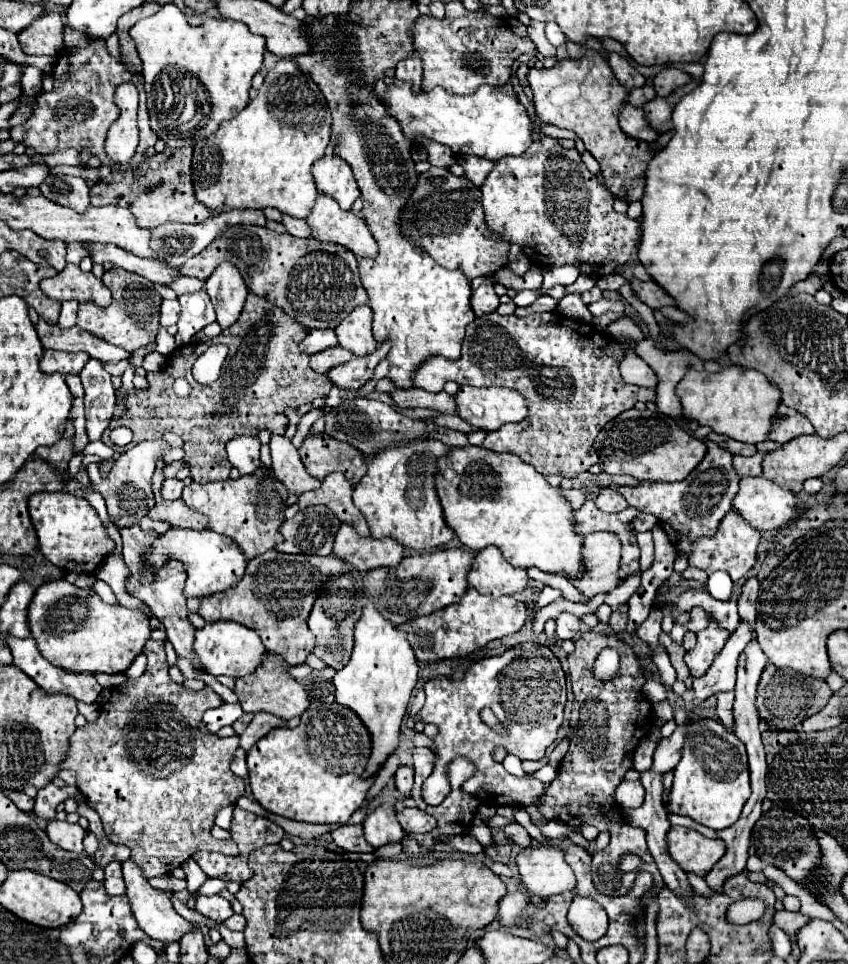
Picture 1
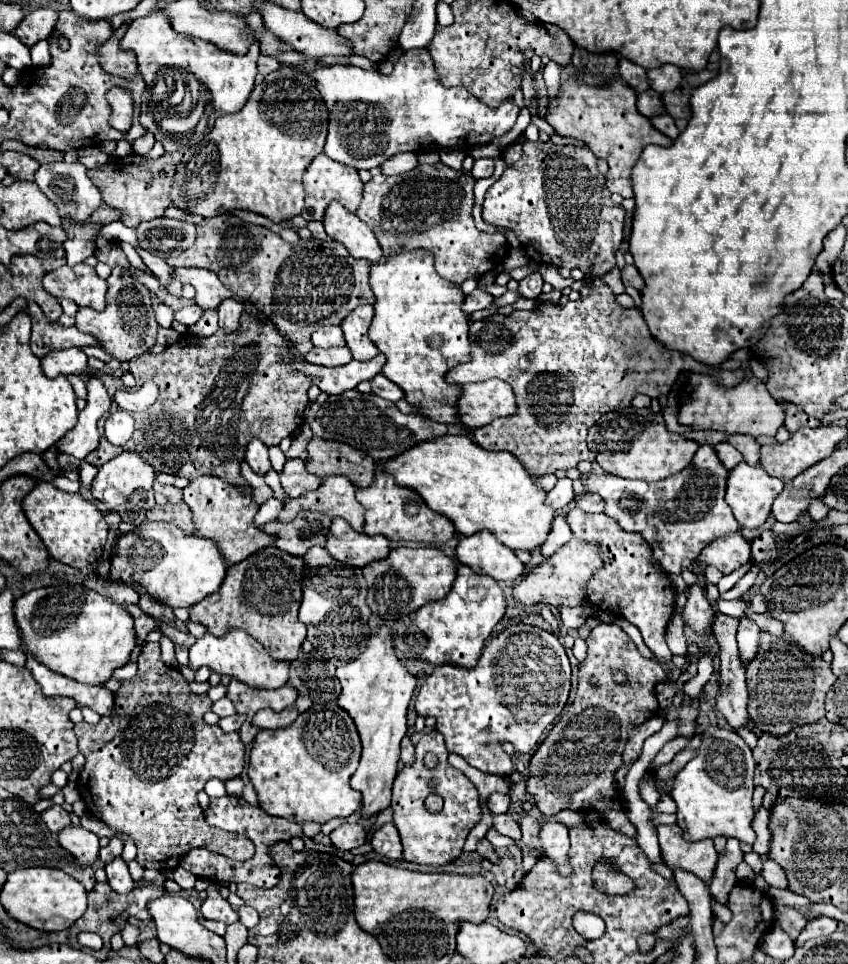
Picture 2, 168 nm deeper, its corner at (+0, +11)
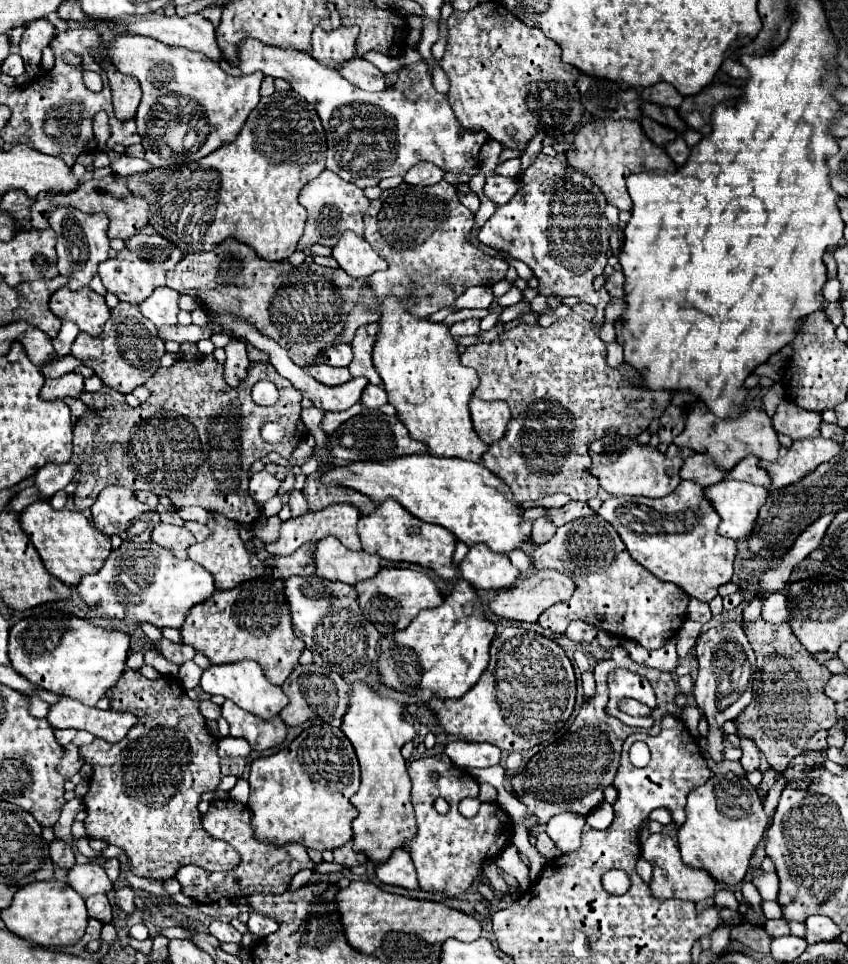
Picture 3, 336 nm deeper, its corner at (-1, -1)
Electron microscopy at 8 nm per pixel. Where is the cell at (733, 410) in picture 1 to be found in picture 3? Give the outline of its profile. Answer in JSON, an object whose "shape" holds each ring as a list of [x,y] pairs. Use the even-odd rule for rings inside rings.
{"shape":[[[695,401],[689,409],[683,433],[677,435],[673,443],[679,447],[689,447],[697,453],[707,453],[719,463],[719,467],[725,467],[725,469],[733,469],[745,455],[757,455],[759,459],[765,459],[765,461],[777,459],[777,451],[781,445],[777,441],[777,431],[771,425],[771,417],[765,413],[765,409],[751,407],[743,415],[739,415],[739,419],[731,419],[731,417],[719,419],[713,413],[705,411],[703,419],[701,419],[701,403]]]}

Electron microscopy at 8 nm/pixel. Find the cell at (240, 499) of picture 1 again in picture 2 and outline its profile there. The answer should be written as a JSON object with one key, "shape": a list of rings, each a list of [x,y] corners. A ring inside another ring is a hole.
{"shape":[[[202,475],[196,481],[190,481],[190,485],[184,489],[184,503],[194,513],[194,535],[198,537],[210,537],[218,549],[222,549],[222,555],[226,557],[226,565],[240,563],[248,555],[270,547],[274,537],[266,535],[262,529],[254,527],[252,519],[258,513],[258,505],[252,503],[252,495],[242,495],[242,491],[230,487],[218,477]]]}

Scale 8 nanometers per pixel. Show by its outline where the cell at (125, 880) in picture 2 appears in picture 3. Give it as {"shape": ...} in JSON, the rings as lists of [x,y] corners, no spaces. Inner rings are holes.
{"shape":[[[121,887],[115,891],[115,903],[125,911],[125,913],[133,913],[135,905],[133,905],[133,899],[135,899],[135,893],[131,887]]]}

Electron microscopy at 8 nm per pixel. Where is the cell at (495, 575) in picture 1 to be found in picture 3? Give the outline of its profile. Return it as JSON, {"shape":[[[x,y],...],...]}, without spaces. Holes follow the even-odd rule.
{"shape":[[[479,543],[469,549],[459,565],[461,575],[475,589],[509,589],[519,577],[519,571],[511,565],[507,555],[491,551],[487,545]]]}

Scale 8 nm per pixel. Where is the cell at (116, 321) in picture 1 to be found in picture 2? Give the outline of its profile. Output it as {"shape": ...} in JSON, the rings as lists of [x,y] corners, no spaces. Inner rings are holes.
{"shape":[[[112,269],[112,275],[108,277],[106,309],[100,313],[88,307],[80,307],[76,313],[76,329],[94,335],[100,347],[122,363],[148,353],[154,347],[158,335],[158,323],[150,303],[150,291],[136,279],[132,281],[132,277],[124,269]]]}

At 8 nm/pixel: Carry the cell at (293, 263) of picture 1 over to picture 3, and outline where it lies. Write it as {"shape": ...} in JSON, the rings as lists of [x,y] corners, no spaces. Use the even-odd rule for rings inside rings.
{"shape":[[[233,237],[211,251],[187,253],[167,273],[167,287],[201,299],[215,313],[229,311],[235,317],[245,317],[263,335],[279,341],[301,367],[311,365],[325,345],[341,337],[345,319],[357,303],[363,303],[367,309],[377,307],[375,291],[367,279],[353,279],[341,267],[291,265],[287,259],[267,261]]]}

